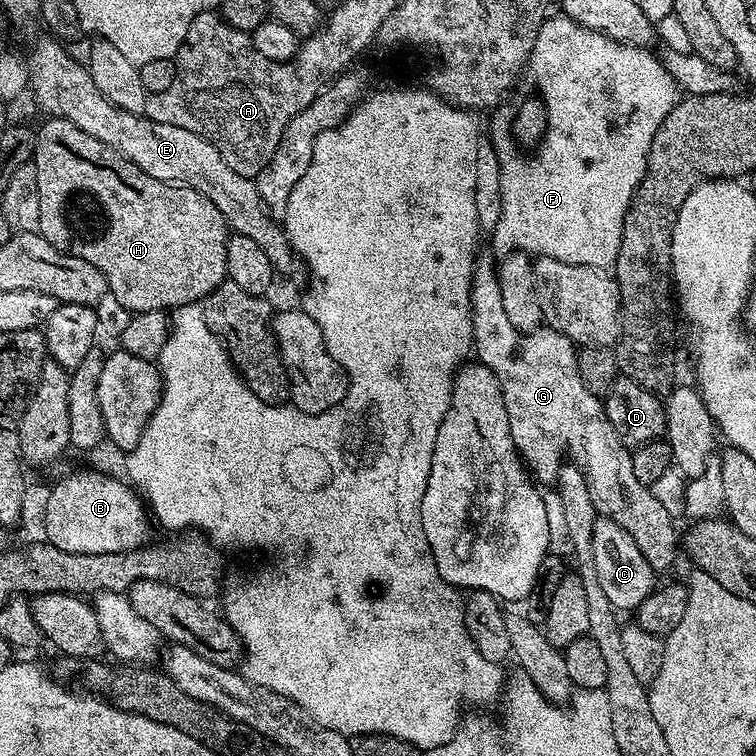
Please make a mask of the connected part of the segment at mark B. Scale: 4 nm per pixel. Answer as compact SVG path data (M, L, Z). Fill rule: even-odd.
M76 472L64 477L48 492L43 539L70 554L110 554L143 548L149 543L153 525L136 489L121 480L100 472Z

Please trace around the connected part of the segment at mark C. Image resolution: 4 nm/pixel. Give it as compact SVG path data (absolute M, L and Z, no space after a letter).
M600 516L594 522L593 548L595 571L598 573L598 583L602 585L602 590L609 600L610 606L614 606L617 613L631 613L640 607L640 603L649 596L651 592L657 591L657 573L653 572L652 567L638 550L634 543L634 538L618 526L618 522L611 520L609 516Z

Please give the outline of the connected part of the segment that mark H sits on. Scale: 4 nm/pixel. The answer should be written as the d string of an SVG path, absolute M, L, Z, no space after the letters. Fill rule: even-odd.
M48 118L45 121L41 128L35 129L36 155L34 163L38 170L39 233L46 238L46 242L50 242L50 246L71 256L82 258L86 262L90 262L90 266L98 266L98 270L102 270L108 283L111 299L116 299L128 311L128 314L164 312L165 310L175 310L184 304L194 304L203 301L205 296L209 296L219 284L224 283L228 274L226 246L230 229L227 222L224 221L222 210L218 210L218 206L214 206L214 202L210 202L210 198L206 198L206 194L198 194L198 190L183 188L181 184L167 184L158 178L150 178L150 174L138 170L138 166L134 166L134 162L130 162L122 154L118 154L113 148L106 146L106 142L98 142L98 138L86 134L86 130L74 126L74 122L55 118Z

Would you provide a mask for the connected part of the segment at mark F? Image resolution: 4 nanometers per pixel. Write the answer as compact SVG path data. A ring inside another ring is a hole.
M563 14L549 15L544 21L526 65L527 75L532 75L548 115L544 139L533 151L537 152L527 156L524 153L527 151L518 147L509 113L507 116L504 110L497 111L492 120L490 139L497 152L501 176L501 217L490 232L497 257L517 251L601 270L615 269L626 210L638 182L642 182L652 135L678 99L671 74L650 52L645 47L611 40Z

